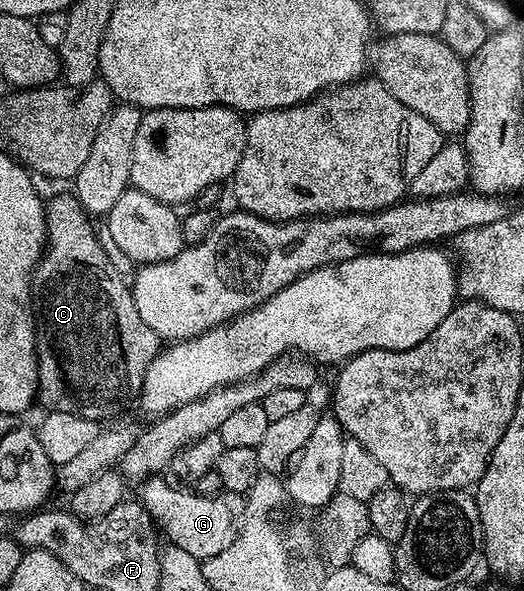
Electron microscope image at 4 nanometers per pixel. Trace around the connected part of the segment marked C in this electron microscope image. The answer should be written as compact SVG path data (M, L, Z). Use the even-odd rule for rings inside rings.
M71 191L60 192L57 196L47 197L44 200L44 217L46 218L46 230L48 231L48 242L44 245L44 255L40 257L40 263L36 266L36 271L32 273L32 307L34 309L34 323L36 325L36 391L39 403L45 404L48 412L73 412L82 418L90 418L97 422L104 422L107 416L112 416L115 412L120 412L128 403L135 401L139 397L140 390L144 386L144 375L154 362L156 355L162 350L162 341L142 318L138 318L138 310L132 301L132 293L125 277L115 272L110 261L103 253L102 243L97 236L97 229L94 227L90 214L76 200Z

